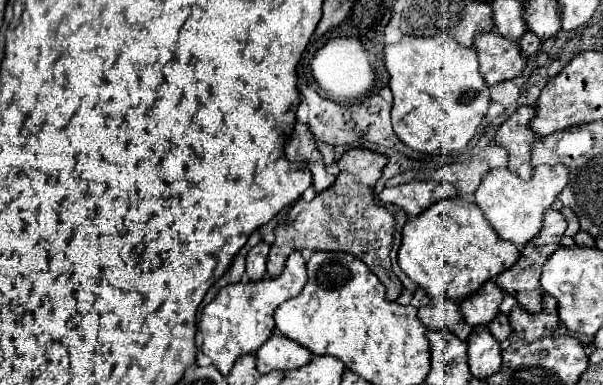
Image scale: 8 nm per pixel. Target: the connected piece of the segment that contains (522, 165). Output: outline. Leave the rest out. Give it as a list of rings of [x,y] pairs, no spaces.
[[[519,106],[511,118],[507,118],[497,134],[495,144],[503,146],[509,152],[509,170],[517,174],[521,180],[531,178],[533,166],[531,166],[531,144],[535,142],[535,132],[531,132],[529,122],[535,116],[535,108],[531,106]]]

